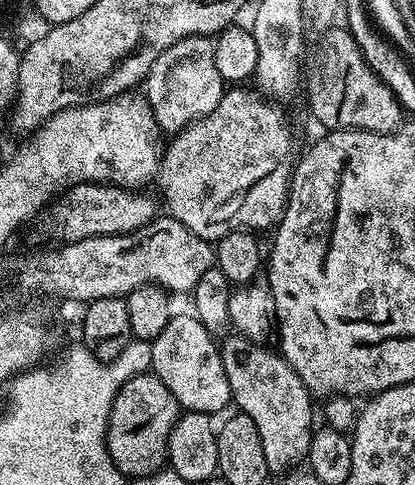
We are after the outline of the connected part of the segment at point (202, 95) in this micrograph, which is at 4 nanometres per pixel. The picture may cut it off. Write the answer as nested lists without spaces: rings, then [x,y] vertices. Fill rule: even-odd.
[[[207,37],[178,39],[176,43],[169,45],[169,49],[165,49],[161,53],[161,57],[157,57],[157,61],[153,61],[151,71],[145,80],[146,87],[145,97],[153,109],[153,117],[160,132],[178,133],[195,120],[213,113],[213,109],[217,109],[217,101],[221,101],[225,90],[225,80],[221,77],[221,73],[217,73],[214,42]]]

